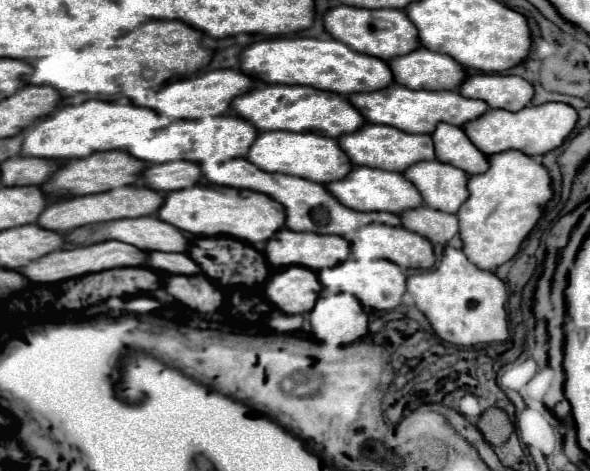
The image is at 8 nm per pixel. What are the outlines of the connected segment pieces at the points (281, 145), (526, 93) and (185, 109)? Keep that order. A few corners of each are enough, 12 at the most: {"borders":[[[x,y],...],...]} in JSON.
{"borders":[[[261,132],[247,160],[319,184],[353,170],[337,140]],[[469,76],[459,90],[489,108],[523,110],[535,96],[519,76]],[[211,70],[133,102],[169,118],[223,116],[253,88],[241,70]]]}

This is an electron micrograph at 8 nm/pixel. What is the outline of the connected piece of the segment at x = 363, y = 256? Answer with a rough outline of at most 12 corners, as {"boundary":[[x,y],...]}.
{"boundary":[[367,224],[347,236],[357,260],[429,270],[433,244],[403,226]]}

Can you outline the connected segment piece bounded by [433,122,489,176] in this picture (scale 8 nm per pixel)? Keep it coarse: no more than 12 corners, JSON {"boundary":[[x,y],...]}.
{"boundary":[[441,122],[433,132],[439,162],[471,176],[489,158],[463,128]]}

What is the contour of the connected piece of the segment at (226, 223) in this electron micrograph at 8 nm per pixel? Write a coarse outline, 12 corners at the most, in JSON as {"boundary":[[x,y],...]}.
{"boundary":[[207,182],[169,192],[157,216],[197,236],[259,250],[285,210]]}

